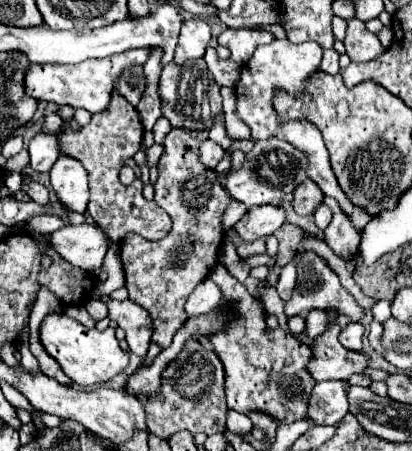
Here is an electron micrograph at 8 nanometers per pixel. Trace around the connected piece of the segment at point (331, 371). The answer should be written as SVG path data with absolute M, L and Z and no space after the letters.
M329 312L331 326L327 328L321 338L315 338L315 346L311 348L315 352L315 360L309 362L309 372L317 382L323 380L349 380L355 372L365 372L369 368L369 358L363 352L351 352L339 342L337 328L337 314Z

